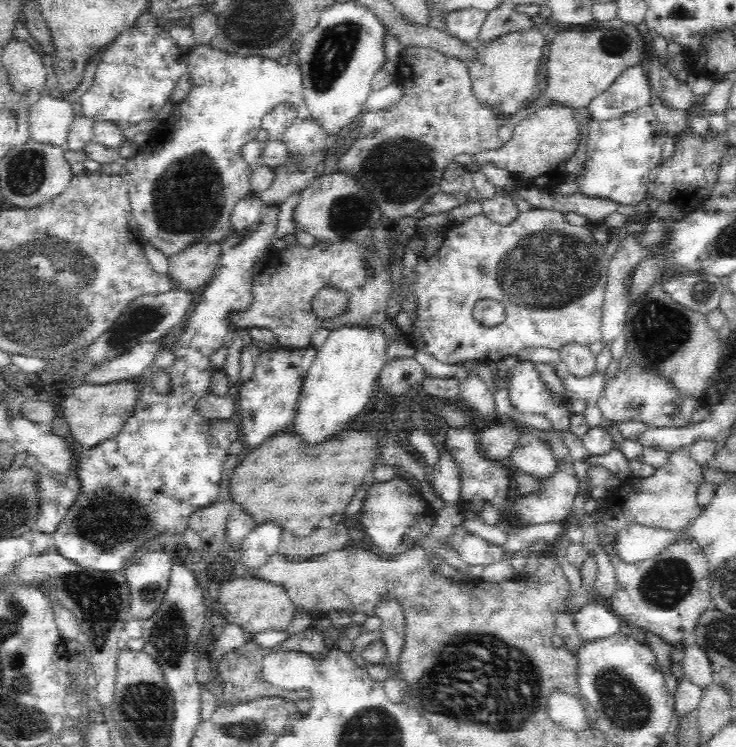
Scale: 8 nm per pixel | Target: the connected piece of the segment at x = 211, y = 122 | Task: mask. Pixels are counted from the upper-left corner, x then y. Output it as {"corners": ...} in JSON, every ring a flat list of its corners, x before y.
{"corners":[[196,44,189,51,187,71,193,82,190,92,150,133,149,141,139,146,138,155,128,159,119,173,127,184,131,217,138,223,137,236,168,257,196,244,221,244,232,234,229,220,234,208,238,202,254,196,250,186,253,173,243,158,244,146,256,140,263,118,276,104,294,101,298,105,298,116,309,116,303,102,303,74,299,62,280,65,260,55,243,57]]}

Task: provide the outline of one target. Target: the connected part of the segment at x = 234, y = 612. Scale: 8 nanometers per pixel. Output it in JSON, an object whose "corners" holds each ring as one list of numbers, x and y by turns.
{"corners":[[235,576,226,579,221,582,218,592,220,592,220,610,222,610,220,614,226,618,226,624,240,626,244,632,252,635,270,630,288,633,288,626,297,611,283,588,254,577,244,579]]}

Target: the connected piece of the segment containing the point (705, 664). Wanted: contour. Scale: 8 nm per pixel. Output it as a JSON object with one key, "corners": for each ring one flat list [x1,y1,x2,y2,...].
{"corners":[[694,641,685,643,680,650,683,655,681,662,684,668,684,679,701,688,706,688,713,683,715,668,707,648]]}

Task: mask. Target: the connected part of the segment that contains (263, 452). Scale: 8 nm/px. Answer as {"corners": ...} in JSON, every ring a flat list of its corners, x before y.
{"corners":[[347,429,314,448,301,446,288,433,269,438,251,449,230,472,229,500,254,520,255,526,273,524,292,538,306,538,324,518,337,518,345,512,356,484,371,481,373,458,379,453,372,433,374,430]]}

